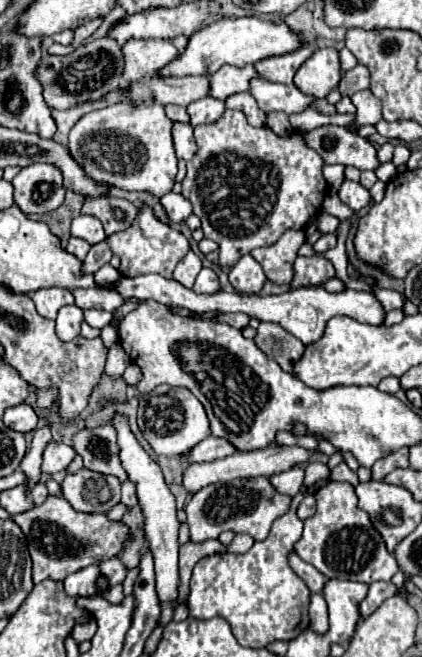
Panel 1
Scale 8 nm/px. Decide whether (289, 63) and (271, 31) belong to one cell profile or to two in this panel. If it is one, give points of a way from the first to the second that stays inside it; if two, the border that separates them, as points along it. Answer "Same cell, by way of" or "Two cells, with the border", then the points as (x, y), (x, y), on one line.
Two cells, with the border (253, 65), (264, 60), (264, 58), (282, 57), (284, 54), (294, 53), (298, 48), (302, 47), (302, 35)

